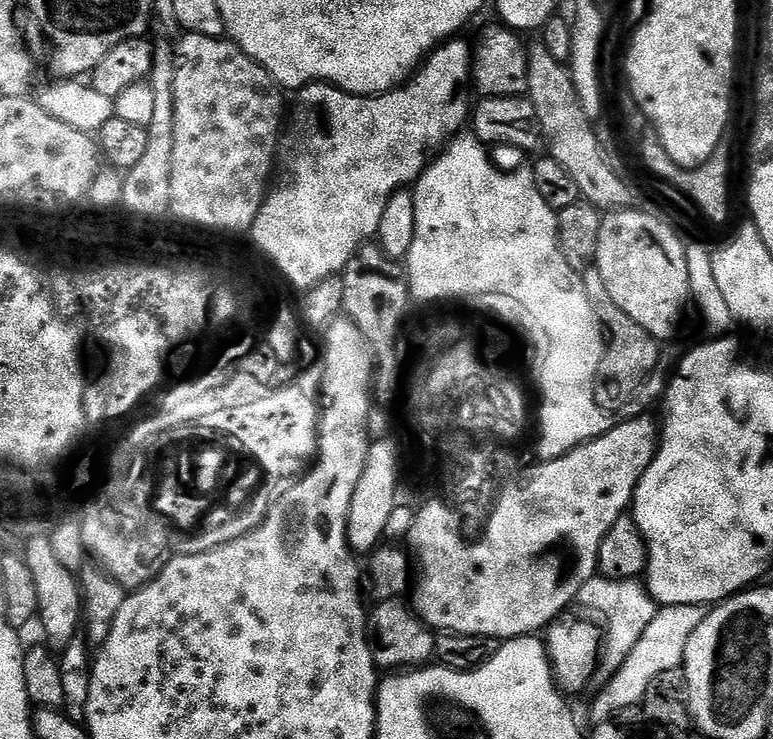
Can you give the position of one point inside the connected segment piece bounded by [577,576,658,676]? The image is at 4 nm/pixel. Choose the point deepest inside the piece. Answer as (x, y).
(629, 609)

